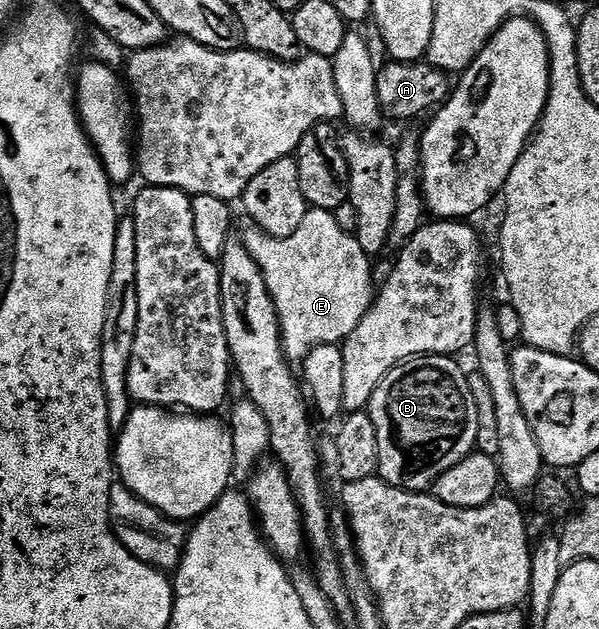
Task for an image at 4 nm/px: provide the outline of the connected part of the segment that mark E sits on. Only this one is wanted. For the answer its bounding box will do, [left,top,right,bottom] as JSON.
[244,208,376,362]

